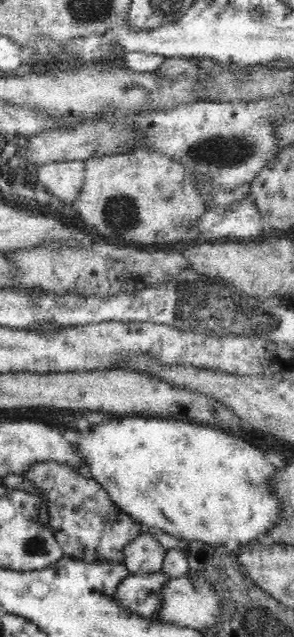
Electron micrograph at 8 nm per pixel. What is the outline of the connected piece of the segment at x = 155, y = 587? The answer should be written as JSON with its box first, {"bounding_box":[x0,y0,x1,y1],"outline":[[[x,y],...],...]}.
{"bounding_box":[115,572,171,618],"outline":[[[165,572],[154,574],[128,575],[118,584],[115,600],[130,614],[150,618],[161,607],[161,590],[171,578]]]}

